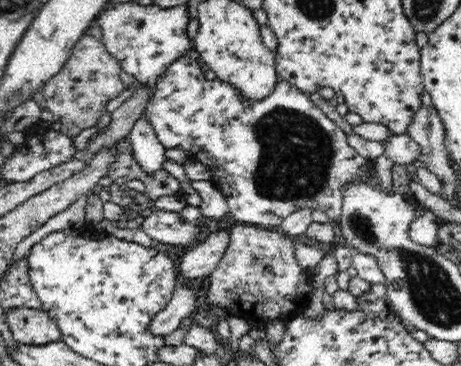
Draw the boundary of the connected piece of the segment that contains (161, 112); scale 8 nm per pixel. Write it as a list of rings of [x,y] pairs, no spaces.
[[[183,55],[175,58],[165,70],[160,74],[159,80],[155,82],[155,90],[152,97],[144,110],[143,116],[147,122],[151,123],[151,128],[155,131],[155,136],[161,141],[165,150],[178,148],[184,151],[185,156],[189,160],[199,161],[207,166],[207,170],[211,171],[209,180],[216,183],[228,204],[228,211],[231,216],[238,222],[238,224],[255,225],[259,227],[268,228],[270,226],[277,226],[282,223],[282,220],[289,216],[292,212],[301,210],[303,208],[311,208],[314,210],[322,210],[329,215],[330,220],[339,220],[341,214],[341,190],[345,186],[345,182],[349,180],[357,180],[361,176],[359,168],[367,166],[369,160],[357,154],[353,147],[347,143],[345,133],[341,131],[337,124],[331,121],[313,102],[307,93],[293,86],[288,80],[280,78],[278,74],[277,82],[275,82],[275,89],[266,98],[261,99],[245,99],[237,86],[233,86],[230,82],[223,82],[222,80],[205,77],[205,73],[199,67],[197,61],[190,56]]]

